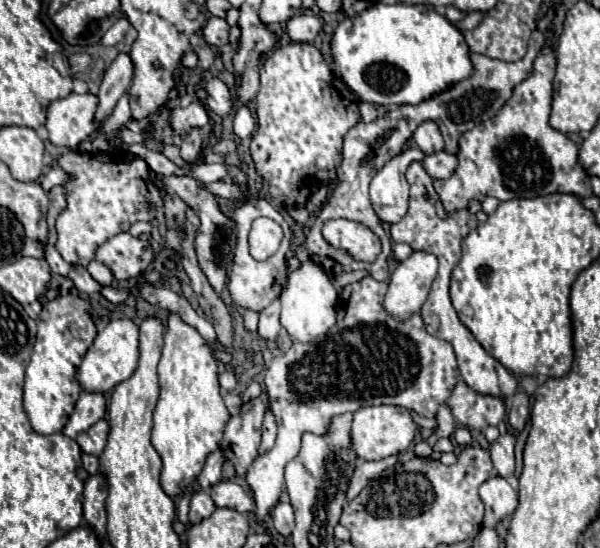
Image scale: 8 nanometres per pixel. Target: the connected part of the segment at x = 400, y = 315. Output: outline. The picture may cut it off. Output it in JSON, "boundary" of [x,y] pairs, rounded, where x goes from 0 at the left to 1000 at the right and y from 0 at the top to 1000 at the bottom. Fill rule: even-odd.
{"boundary":[[[693,458],[683,473],[663,480],[637,553],[640,568],[653,571],[660,586],[673,586],[697,571],[713,542],[713,527],[727,505],[727,495],[727,469],[703,458]]]}

